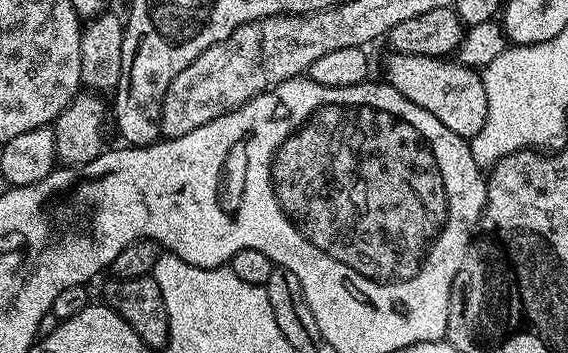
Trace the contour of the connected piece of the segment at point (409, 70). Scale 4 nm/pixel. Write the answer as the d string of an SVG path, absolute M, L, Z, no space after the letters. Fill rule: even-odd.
M392 52L387 61L386 84L391 85L409 103L417 103L417 107L425 107L429 115L441 119L449 131L465 138L473 138L477 131L485 125L487 118L487 100L483 78L474 69L459 64L455 59L442 57L426 57L425 55L405 55Z

